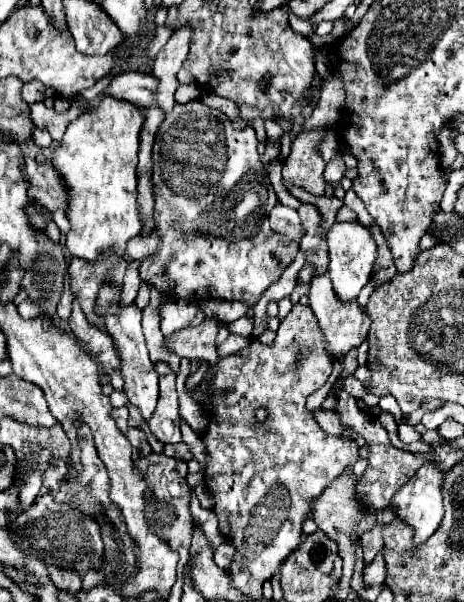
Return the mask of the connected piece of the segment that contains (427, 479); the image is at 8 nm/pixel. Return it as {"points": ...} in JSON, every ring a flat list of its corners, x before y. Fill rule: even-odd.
{"points":[[423,465,409,479,409,483,403,489,399,489,399,493,395,493,395,497,391,499,391,505,395,507,397,517,415,531,415,535,413,535,413,549,417,549,423,541,427,541,435,533,435,529,439,527,439,523,443,519,443,497,439,493,441,481,443,481,443,473,445,471,439,471,433,465]]}

